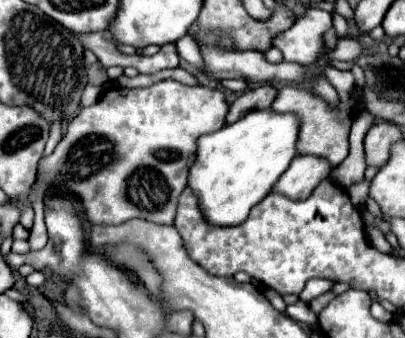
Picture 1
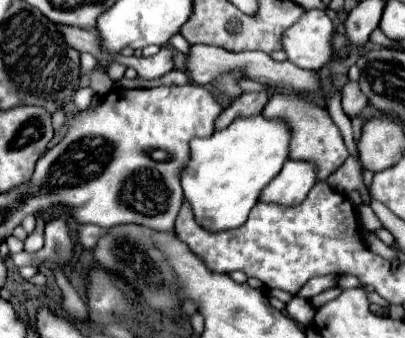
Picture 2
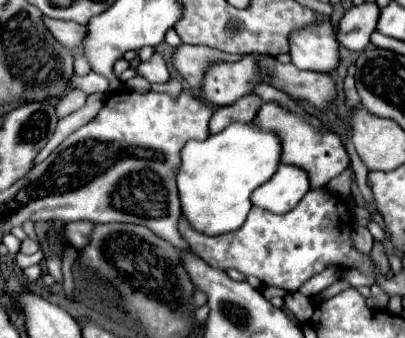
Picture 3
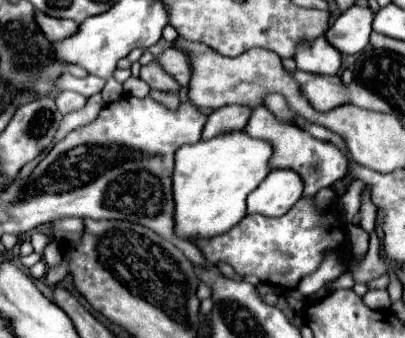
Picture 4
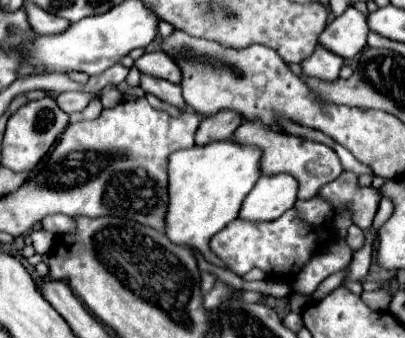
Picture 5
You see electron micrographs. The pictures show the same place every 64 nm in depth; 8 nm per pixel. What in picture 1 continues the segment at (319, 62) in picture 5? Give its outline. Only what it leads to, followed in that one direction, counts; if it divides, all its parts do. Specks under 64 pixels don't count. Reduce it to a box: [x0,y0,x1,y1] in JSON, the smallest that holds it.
[274,8,332,66]

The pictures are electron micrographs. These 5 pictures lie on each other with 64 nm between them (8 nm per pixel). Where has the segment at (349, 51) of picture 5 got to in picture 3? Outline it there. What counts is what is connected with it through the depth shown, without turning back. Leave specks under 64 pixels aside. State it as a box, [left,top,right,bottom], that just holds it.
[336,2,380,50]

